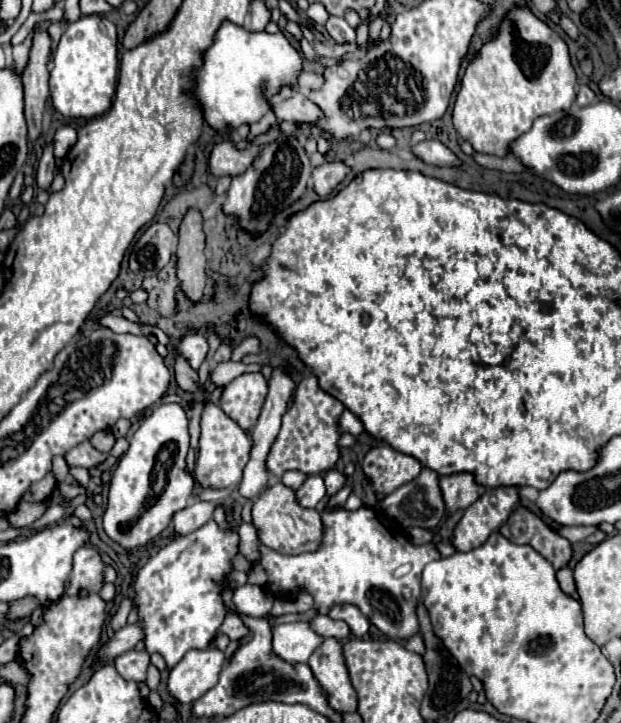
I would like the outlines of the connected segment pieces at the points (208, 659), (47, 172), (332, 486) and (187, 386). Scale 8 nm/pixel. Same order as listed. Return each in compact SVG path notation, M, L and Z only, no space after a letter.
M217 647L193 649L189 651L177 667L173 667L167 687L173 697L181 703L193 703L203 697L213 685L223 669L225 653Z
M47 145L43 151L43 157L37 167L37 187L43 191L49 191L53 183L53 169L55 169L55 157L53 157L53 145Z
M329 469L325 475L325 489L329 495L335 495L343 485L345 485L345 475L341 475L337 469Z
M183 357L175 361L175 381L187 393L191 393L197 387L197 371L191 369Z

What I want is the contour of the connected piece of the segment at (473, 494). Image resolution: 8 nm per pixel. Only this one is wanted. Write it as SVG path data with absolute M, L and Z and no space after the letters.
M455 473L439 479L443 499L447 505L447 513L455 513L459 509L467 509L473 501L477 501L483 495L483 487L479 487L471 473Z

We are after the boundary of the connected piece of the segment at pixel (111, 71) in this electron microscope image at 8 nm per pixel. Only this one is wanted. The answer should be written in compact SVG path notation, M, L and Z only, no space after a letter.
M83 15L61 35L53 55L49 91L53 107L65 117L97 117L111 107L117 87L117 29L105 15Z

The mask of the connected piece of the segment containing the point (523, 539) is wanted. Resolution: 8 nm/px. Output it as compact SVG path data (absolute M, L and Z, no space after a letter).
M525 507L513 511L499 533L517 545L535 547L535 551L539 551L555 569L565 567L571 559L571 543L551 531L537 515Z

